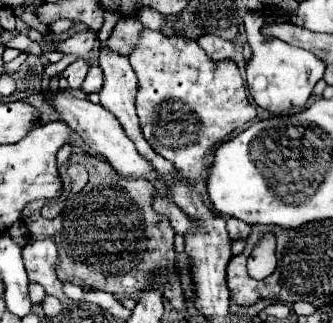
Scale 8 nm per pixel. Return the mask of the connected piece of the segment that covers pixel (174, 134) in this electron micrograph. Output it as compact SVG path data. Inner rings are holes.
M143 27L129 61L139 79L137 115L147 143L171 161L185 181L199 181L209 167L207 159L213 147L257 115L247 99L237 65L233 61L215 63L197 43L183 37L165 37L147 27Z

